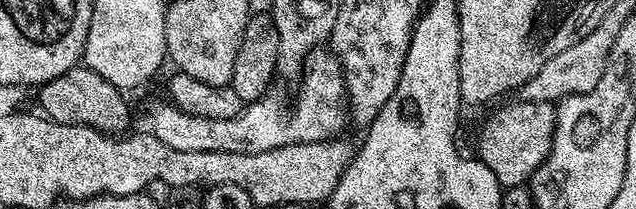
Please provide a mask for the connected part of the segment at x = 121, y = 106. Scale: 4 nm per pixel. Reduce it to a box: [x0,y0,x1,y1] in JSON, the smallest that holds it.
[38,65,131,135]

